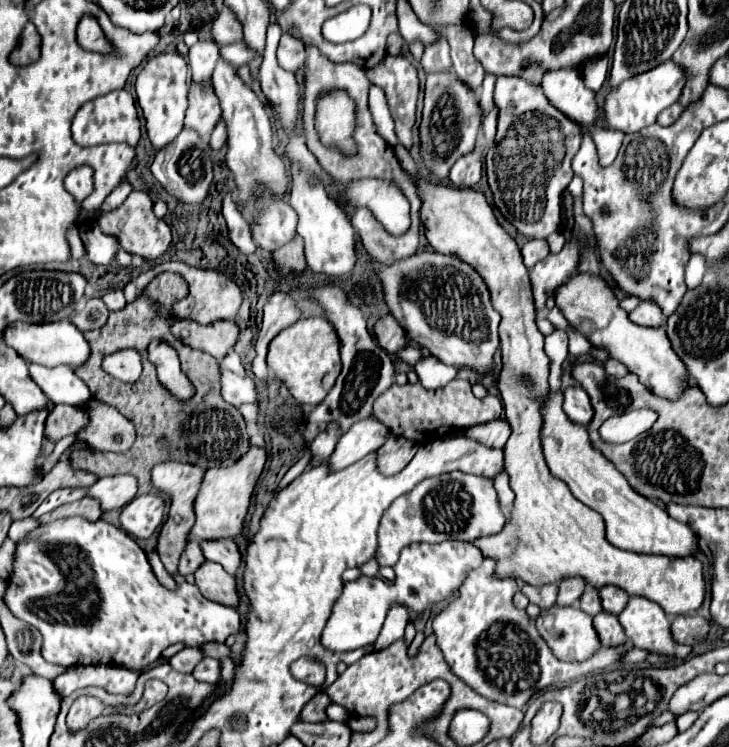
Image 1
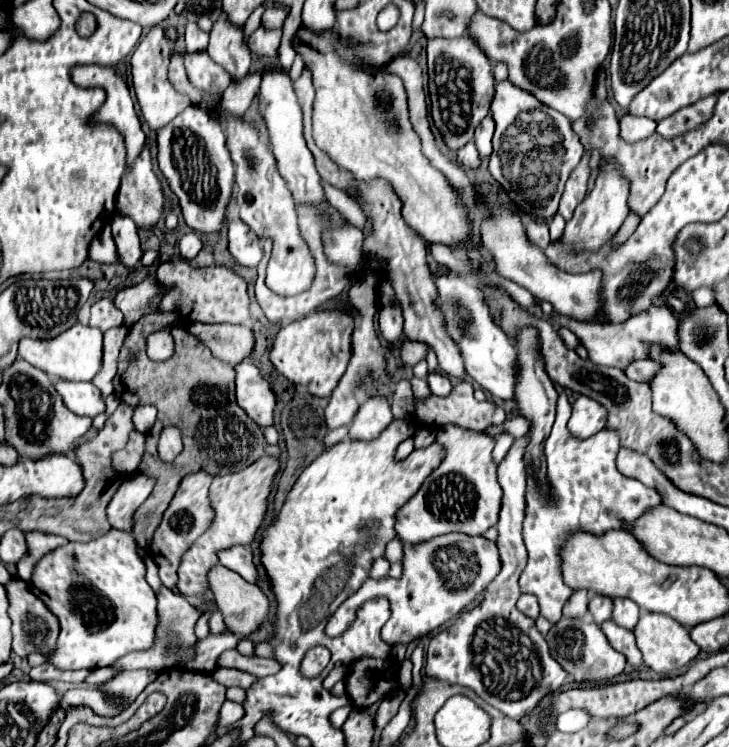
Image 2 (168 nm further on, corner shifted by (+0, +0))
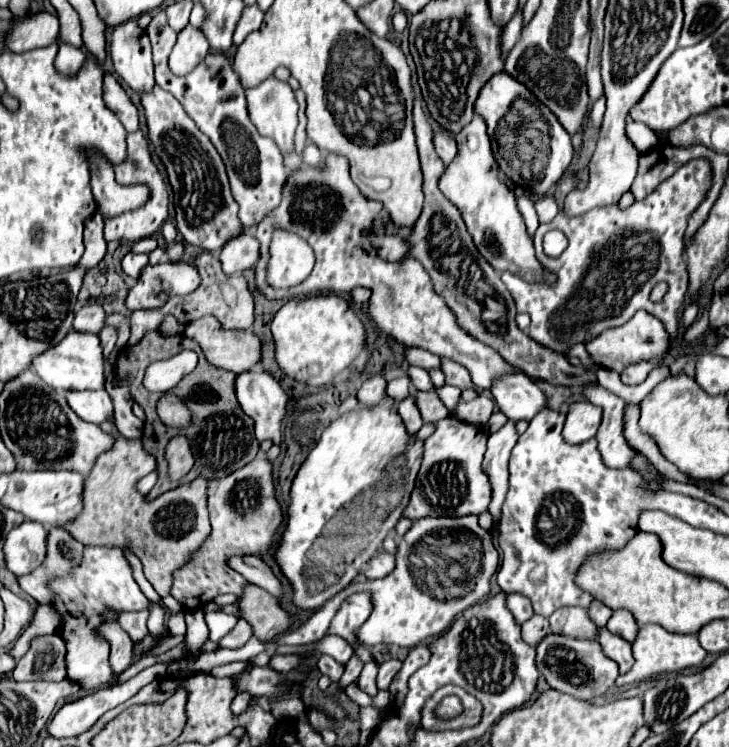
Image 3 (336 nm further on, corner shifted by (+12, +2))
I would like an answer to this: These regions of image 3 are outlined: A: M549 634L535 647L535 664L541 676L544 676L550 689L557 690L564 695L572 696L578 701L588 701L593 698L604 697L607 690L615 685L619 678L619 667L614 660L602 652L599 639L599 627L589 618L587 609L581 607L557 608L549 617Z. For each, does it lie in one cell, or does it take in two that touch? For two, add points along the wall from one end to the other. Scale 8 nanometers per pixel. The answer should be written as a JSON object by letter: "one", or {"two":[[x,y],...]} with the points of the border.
{"A":{"two":[[549,633],[573,638],[596,641]]}}

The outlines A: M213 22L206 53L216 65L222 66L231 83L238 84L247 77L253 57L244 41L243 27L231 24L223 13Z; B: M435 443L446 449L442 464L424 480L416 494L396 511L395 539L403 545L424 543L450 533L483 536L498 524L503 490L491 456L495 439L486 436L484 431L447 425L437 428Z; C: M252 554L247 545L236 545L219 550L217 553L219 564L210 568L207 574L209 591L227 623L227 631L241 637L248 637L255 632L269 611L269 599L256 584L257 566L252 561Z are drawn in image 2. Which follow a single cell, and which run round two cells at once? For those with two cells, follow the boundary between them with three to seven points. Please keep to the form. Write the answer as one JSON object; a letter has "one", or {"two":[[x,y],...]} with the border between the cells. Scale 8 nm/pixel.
{"A":"one","B":"one","C":{"two":[[219,564],[232,569],[248,581],[255,583]]}}

